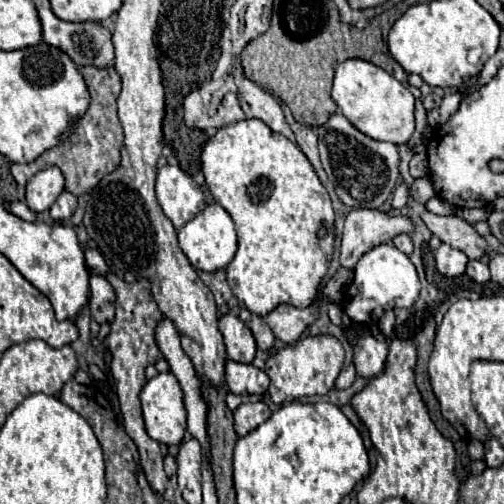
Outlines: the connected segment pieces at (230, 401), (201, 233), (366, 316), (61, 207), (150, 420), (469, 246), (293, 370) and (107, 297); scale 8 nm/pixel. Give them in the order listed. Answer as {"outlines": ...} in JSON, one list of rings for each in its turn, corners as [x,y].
{"outlines":[[[[230,392],[227,393],[225,402],[227,407],[233,412],[240,403],[247,402],[247,400],[251,400],[251,402],[255,402],[255,400],[263,400],[264,396],[239,396],[232,394]]],[[[217,202],[207,204],[193,220],[189,220],[179,230],[179,246],[185,252],[185,256],[189,258],[189,262],[197,270],[215,272],[215,270],[225,268],[231,262],[231,258],[235,256],[235,252],[237,252],[237,232],[235,232],[231,216]]],[[[379,244],[365,252],[357,262],[355,278],[345,298],[345,312],[353,322],[373,324],[385,310],[393,310],[395,306],[411,308],[419,296],[419,290],[421,284],[409,256],[399,252],[393,244]]],[[[65,190],[65,192],[59,194],[59,198],[55,200],[55,204],[49,208],[49,214],[51,214],[53,220],[63,222],[63,220],[69,220],[73,216],[75,208],[77,208],[77,198],[71,192]]],[[[171,372],[147,380],[141,390],[141,404],[147,434],[167,446],[181,444],[187,430],[187,414],[181,386]]],[[[423,212],[421,218],[423,218],[425,226],[441,242],[465,252],[469,258],[479,260],[485,254],[485,250],[487,250],[485,240],[463,218],[459,218],[459,216],[437,216],[431,212]]],[[[307,336],[291,346],[285,346],[265,362],[265,372],[271,378],[269,386],[271,402],[289,404],[301,396],[327,394],[343,368],[343,360],[345,360],[343,346],[333,336]]],[[[91,274],[91,300],[89,310],[91,316],[101,324],[105,320],[113,320],[115,314],[115,290],[101,274]]]]}

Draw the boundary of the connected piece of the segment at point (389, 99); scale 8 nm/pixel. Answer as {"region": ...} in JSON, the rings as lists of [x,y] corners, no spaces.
{"region":[[[345,60],[335,70],[331,98],[335,100],[339,112],[363,134],[379,142],[391,144],[407,144],[415,132],[413,118],[413,94],[397,82],[391,74],[381,70],[379,66],[365,60]]]}

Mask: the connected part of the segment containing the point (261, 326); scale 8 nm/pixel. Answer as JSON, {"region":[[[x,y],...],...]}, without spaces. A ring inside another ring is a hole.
{"region":[[[241,304],[239,308],[241,308],[239,318],[241,318],[241,320],[249,326],[249,330],[253,332],[253,336],[255,336],[255,340],[257,340],[257,348],[259,348],[259,350],[269,350],[269,348],[273,346],[273,342],[275,342],[275,336],[273,336],[273,332],[271,332],[271,328],[267,326],[267,322],[265,322],[261,316],[251,314],[243,304]]]}

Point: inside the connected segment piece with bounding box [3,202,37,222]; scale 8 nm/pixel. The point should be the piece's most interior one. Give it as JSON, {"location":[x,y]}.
{"location":[19,209]}

